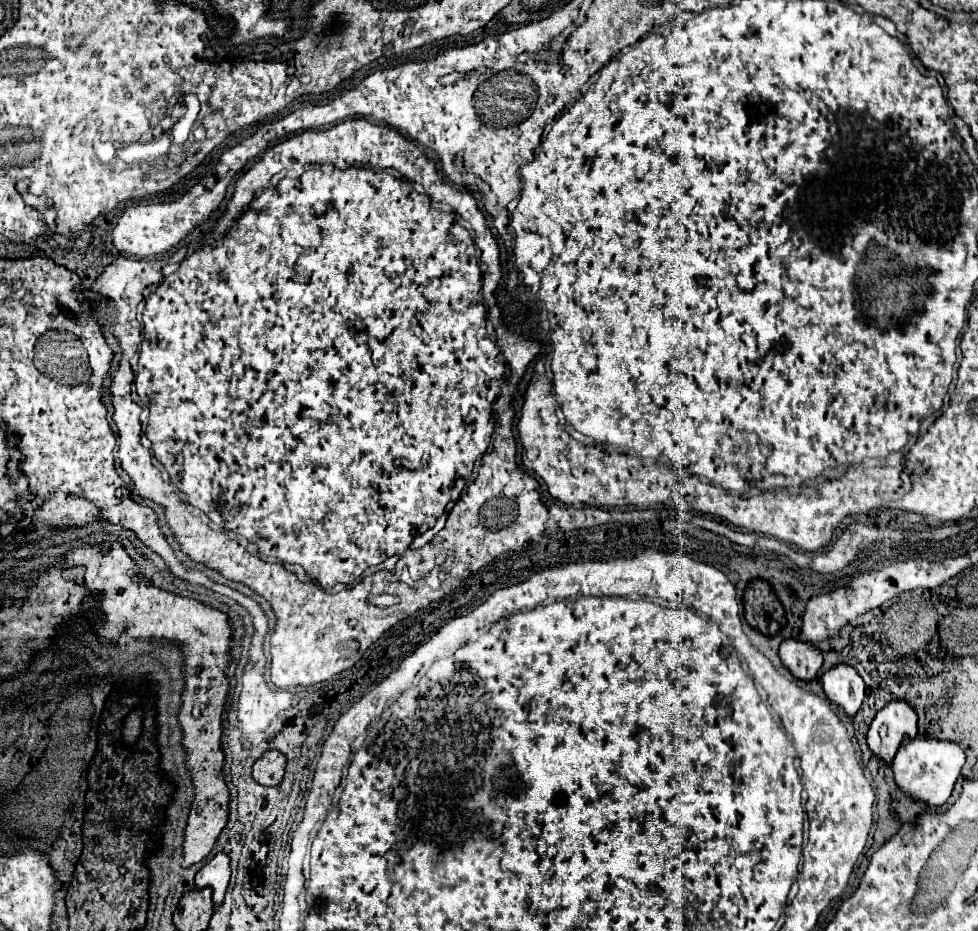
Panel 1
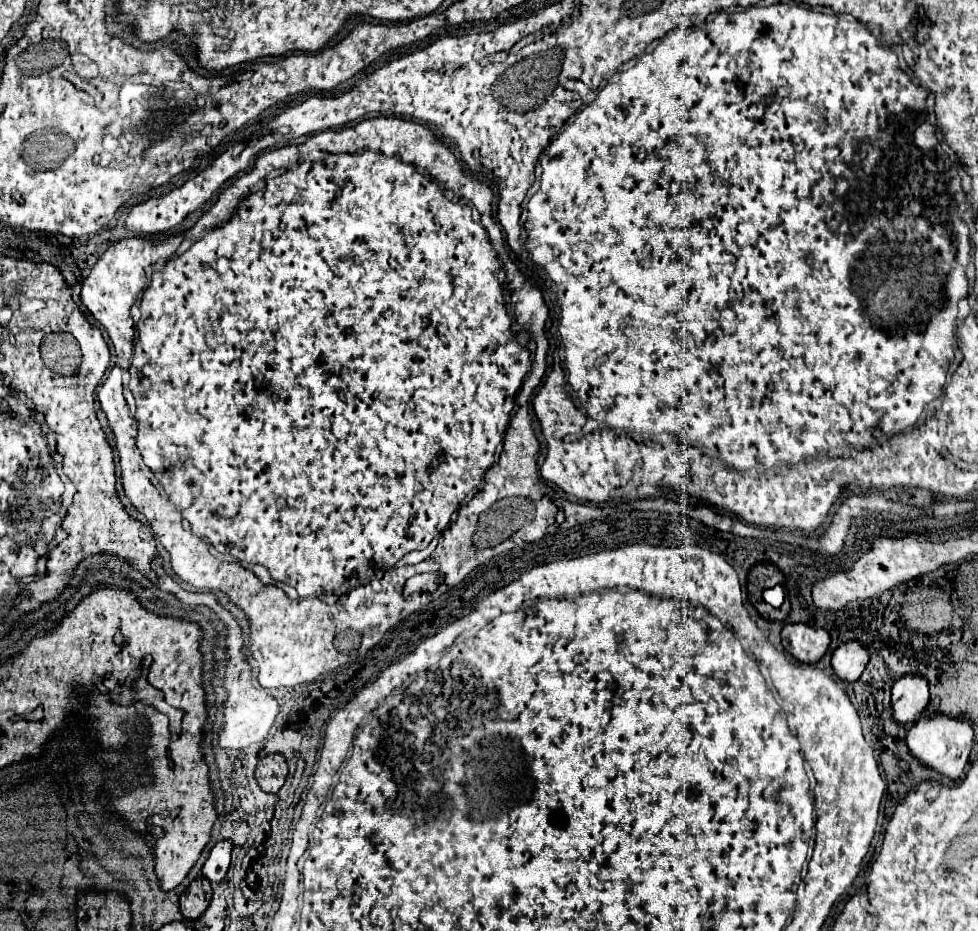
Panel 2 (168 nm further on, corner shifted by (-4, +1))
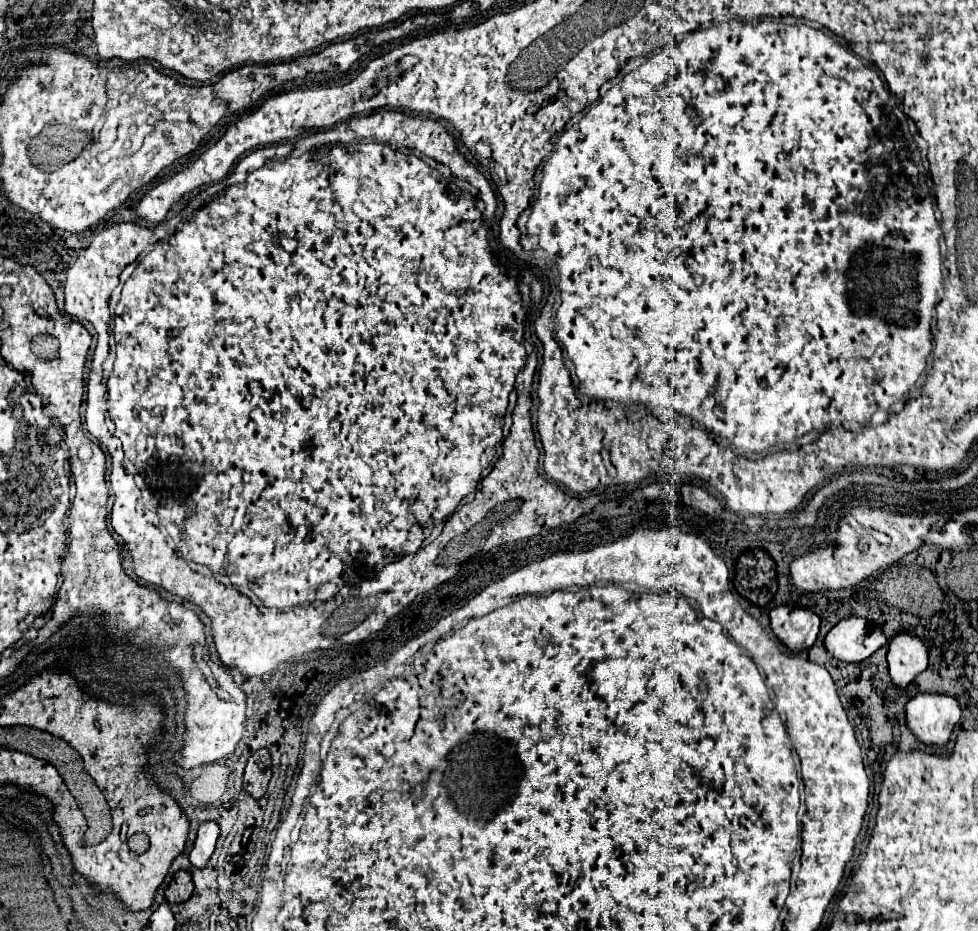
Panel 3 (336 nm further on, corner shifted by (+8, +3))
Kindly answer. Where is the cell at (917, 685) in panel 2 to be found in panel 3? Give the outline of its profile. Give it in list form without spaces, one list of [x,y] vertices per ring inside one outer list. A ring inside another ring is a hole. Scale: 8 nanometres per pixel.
[[[899,634],[889,642],[889,676],[897,690],[907,690],[907,686],[927,668],[927,648],[911,634]]]

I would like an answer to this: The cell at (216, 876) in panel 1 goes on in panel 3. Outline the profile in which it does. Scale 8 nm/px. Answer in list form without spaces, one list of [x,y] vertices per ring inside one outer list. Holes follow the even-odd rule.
[[[205,822],[197,830],[197,840],[189,854],[189,860],[197,868],[205,868],[215,852],[215,844],[219,838],[219,826],[215,822]]]

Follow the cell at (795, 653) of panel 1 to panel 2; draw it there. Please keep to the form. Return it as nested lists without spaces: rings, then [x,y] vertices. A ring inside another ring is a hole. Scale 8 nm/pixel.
[[[785,624],[781,638],[783,648],[805,664],[819,662],[829,648],[829,632],[809,624]]]

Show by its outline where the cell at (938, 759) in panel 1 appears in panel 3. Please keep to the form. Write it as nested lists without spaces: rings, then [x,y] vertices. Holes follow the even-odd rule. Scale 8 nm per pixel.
[[[921,692],[907,702],[907,728],[929,748],[947,748],[959,718],[959,702],[951,696]]]

